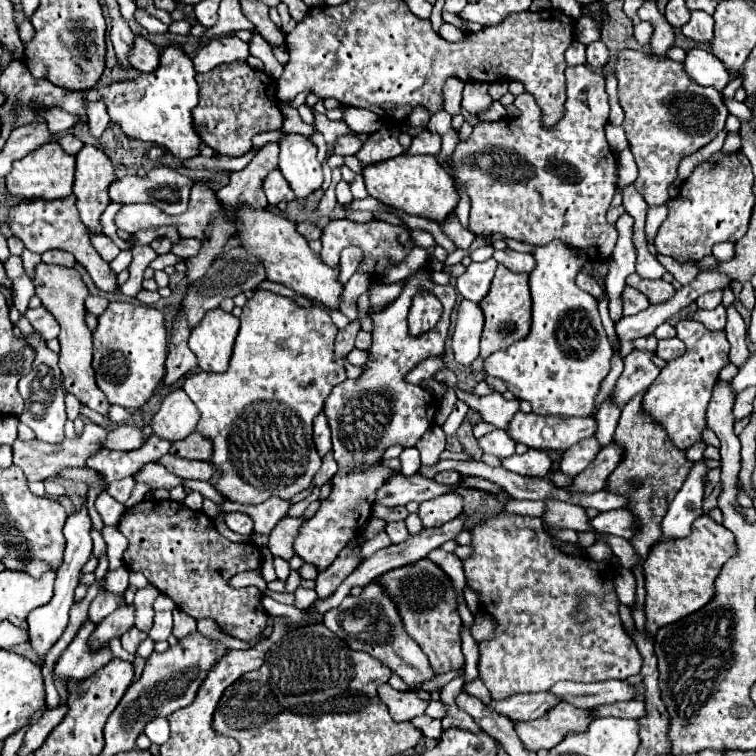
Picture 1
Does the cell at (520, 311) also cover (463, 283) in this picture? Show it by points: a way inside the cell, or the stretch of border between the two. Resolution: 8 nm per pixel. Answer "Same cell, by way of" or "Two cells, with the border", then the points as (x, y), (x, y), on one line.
Two cells, with the border (479, 303), (488, 295), (488, 292), (491, 288), (492, 280), (495, 276), (496, 268), (499, 265)

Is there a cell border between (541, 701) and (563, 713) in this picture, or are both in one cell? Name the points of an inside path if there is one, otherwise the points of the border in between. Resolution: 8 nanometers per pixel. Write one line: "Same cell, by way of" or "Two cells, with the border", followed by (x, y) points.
Two cells, with the border (515, 723), (517, 723), (517, 721), (527, 722), (530, 720), (537, 720), (538, 718), (544, 717), (554, 706), (557, 706), (561, 701)

